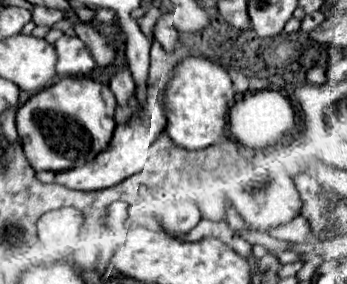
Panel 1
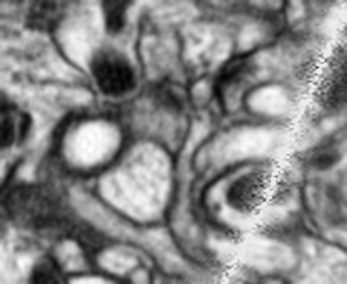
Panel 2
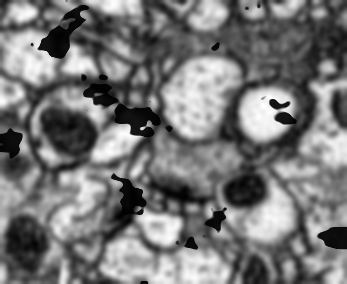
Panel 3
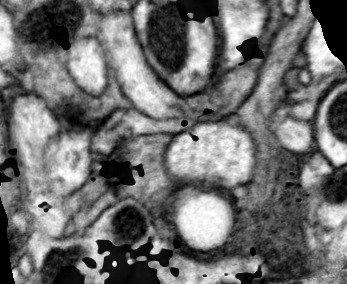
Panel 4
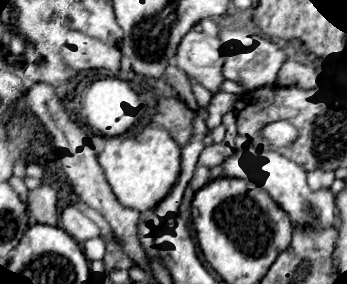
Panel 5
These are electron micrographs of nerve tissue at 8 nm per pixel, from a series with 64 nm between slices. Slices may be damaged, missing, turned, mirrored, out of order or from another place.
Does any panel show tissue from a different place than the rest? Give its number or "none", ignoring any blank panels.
none

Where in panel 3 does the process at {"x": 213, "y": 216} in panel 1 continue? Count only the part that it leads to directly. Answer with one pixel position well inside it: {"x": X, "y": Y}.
{"x": 191, "y": 209}

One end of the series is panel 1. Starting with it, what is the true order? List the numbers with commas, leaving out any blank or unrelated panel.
1, 3, 4, 2, 5

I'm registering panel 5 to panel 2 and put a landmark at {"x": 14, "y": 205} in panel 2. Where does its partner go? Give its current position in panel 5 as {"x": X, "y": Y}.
{"x": 15, "y": 128}

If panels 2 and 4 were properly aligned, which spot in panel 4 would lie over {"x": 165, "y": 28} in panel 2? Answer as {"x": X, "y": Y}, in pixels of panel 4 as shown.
{"x": 65, "y": 214}

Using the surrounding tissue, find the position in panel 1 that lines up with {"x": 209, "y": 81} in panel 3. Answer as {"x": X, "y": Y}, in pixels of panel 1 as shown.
{"x": 200, "y": 87}

